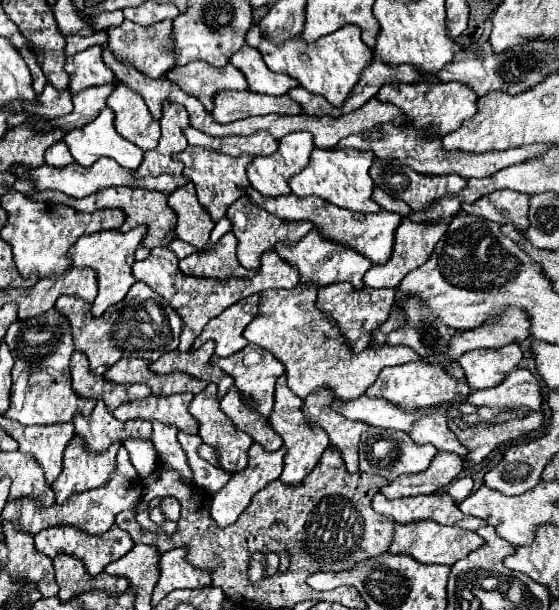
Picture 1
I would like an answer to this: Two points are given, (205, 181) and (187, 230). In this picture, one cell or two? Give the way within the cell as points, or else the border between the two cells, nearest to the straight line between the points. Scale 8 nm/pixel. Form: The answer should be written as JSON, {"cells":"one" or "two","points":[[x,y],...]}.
{"cells":"two","points":[[187,181],[192,181],[195,184],[200,204],[205,208],[205,211],[209,212],[215,223]]}

